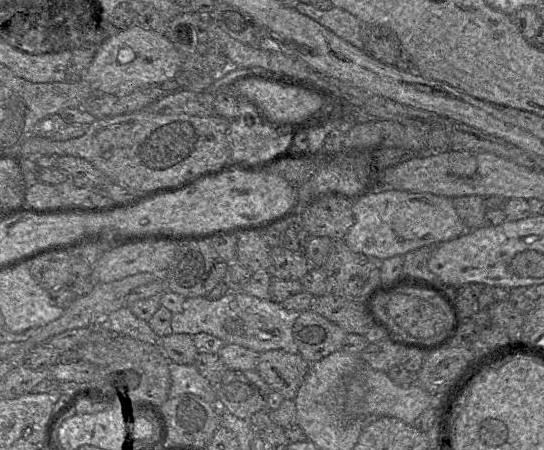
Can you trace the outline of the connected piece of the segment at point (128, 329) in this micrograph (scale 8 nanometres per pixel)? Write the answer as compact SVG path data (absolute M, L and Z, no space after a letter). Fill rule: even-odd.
M125 305L104 317L98 327L94 328L101 328L115 335L125 335L159 346L160 337L154 333L149 323L136 317Z

